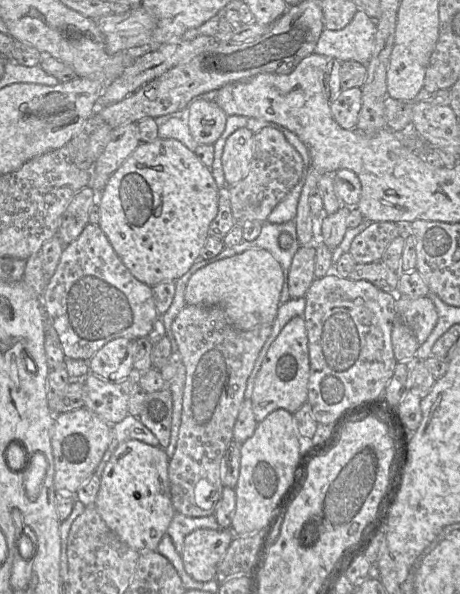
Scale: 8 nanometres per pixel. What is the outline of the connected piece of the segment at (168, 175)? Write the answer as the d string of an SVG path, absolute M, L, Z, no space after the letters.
M157 138L153 142L140 143L124 163L111 175L100 195L100 219L98 226L108 238L113 249L130 273L140 282L153 287L158 283L175 282L199 259L200 252L209 237L210 223L218 213L218 191L211 169L201 163L195 153L176 139Z

